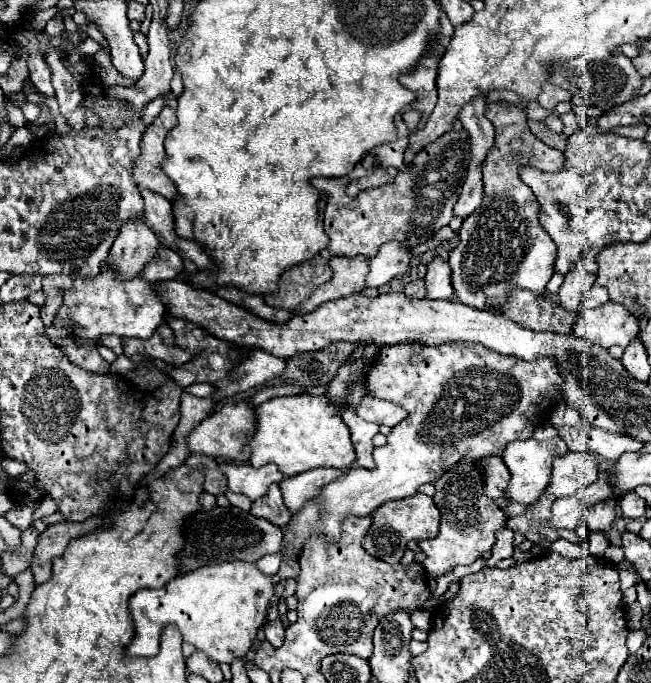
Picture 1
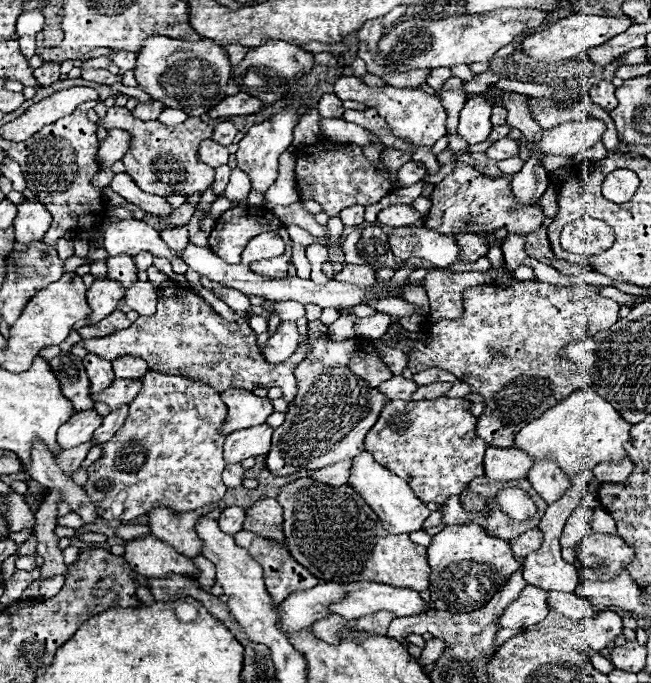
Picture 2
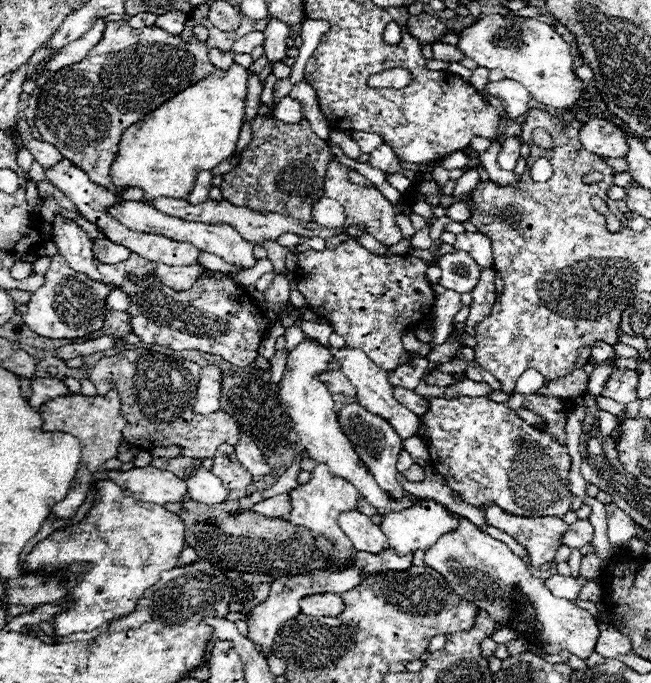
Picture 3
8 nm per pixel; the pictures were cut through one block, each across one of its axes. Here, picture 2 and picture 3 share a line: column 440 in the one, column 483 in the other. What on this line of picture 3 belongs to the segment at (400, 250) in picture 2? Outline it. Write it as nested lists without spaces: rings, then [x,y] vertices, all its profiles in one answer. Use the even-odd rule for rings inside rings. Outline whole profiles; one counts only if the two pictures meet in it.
[[[462,232],[456,236],[454,248],[468,252],[480,268],[492,268],[492,242],[486,234]]]

